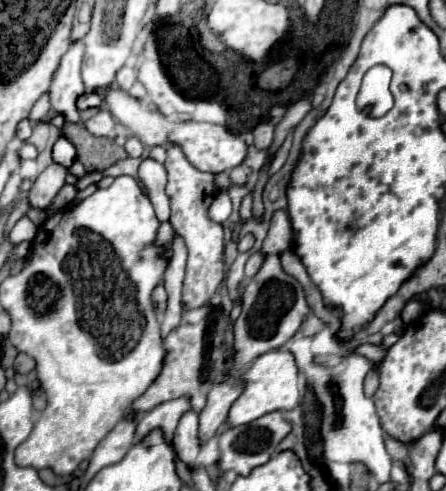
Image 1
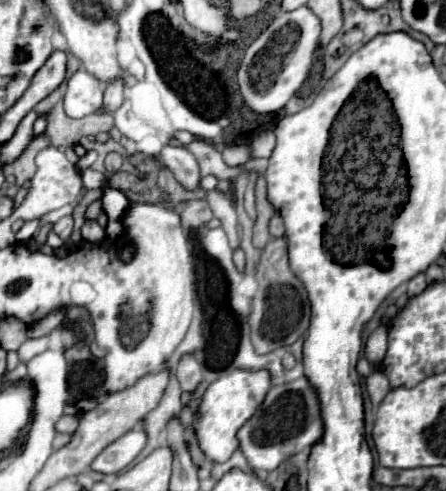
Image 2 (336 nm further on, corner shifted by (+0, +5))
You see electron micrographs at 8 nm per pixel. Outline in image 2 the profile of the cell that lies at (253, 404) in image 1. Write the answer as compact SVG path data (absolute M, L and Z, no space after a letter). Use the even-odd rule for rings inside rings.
M264 369L260 371L230 371L222 379L214 381L202 395L202 405L198 417L194 415L194 429L200 441L200 449L210 461L226 461L238 449L236 433L238 429L256 413L262 405L266 391L272 387L272 375Z

